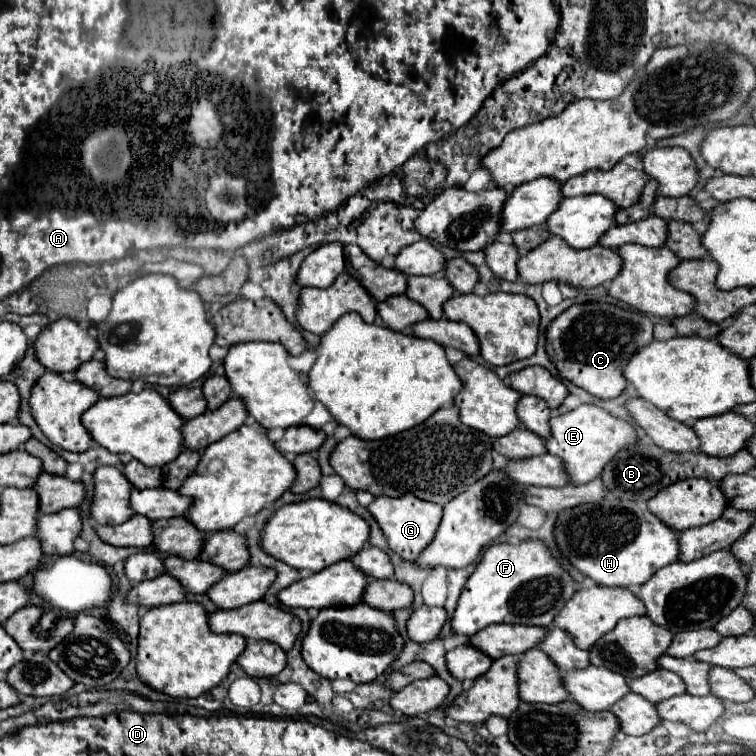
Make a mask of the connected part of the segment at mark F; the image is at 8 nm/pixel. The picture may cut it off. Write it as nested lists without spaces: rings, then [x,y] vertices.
[[[504,542],[490,546],[478,562],[474,574],[468,578],[450,626],[454,634],[474,636],[490,624],[528,624],[552,626],[560,608],[572,598],[574,580],[556,564],[550,550],[542,542]]]

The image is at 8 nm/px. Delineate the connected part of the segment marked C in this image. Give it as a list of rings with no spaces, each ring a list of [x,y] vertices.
[[[574,304],[548,324],[546,352],[564,380],[596,398],[610,400],[620,396],[626,388],[626,380],[620,372],[636,348],[652,342],[652,326],[650,318],[614,304]]]

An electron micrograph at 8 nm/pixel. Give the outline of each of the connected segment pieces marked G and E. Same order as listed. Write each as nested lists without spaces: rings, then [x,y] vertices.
[[[376,496],[374,502],[370,502],[368,512],[376,518],[380,530],[386,536],[386,542],[392,552],[402,556],[404,560],[414,560],[416,554],[420,554],[436,534],[436,528],[440,524],[442,506],[418,500],[416,496],[400,496],[400,498],[388,498],[388,496]]]
[[[580,404],[576,410],[566,412],[562,416],[550,418],[550,436],[544,440],[544,446],[548,454],[558,456],[562,460],[562,468],[566,474],[570,474],[572,484],[586,484],[600,476],[600,468],[608,464],[608,460],[624,446],[636,442],[634,428],[608,414],[606,410],[592,406],[592,404]]]

